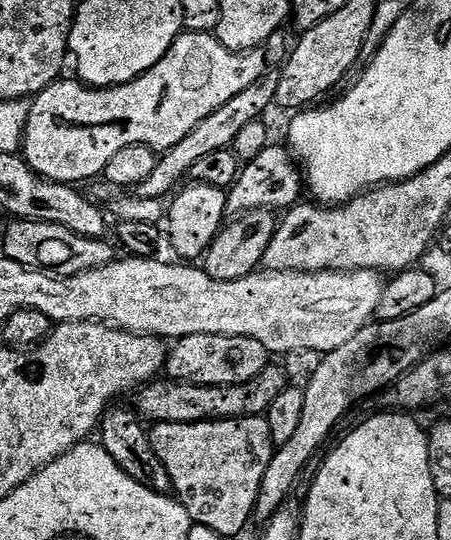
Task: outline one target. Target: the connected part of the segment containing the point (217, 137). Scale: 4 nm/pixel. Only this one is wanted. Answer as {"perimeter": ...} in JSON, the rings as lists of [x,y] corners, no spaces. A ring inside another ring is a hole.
{"perimeter":[[[267,69],[260,81],[252,81],[252,85],[248,85],[248,89],[243,89],[241,93],[236,93],[236,97],[228,101],[228,105],[220,105],[220,109],[216,109],[212,117],[204,117],[204,121],[200,121],[200,125],[196,125],[196,129],[192,129],[192,133],[188,133],[184,141],[179,141],[177,145],[172,145],[172,149],[161,152],[156,169],[152,169],[152,174],[140,181],[136,195],[140,198],[165,200],[165,195],[169,196],[179,186],[178,181],[189,176],[196,161],[201,161],[208,153],[216,153],[216,149],[233,148],[240,129],[245,129],[251,121],[262,119],[265,111],[275,106],[277,84],[278,71]]]}

